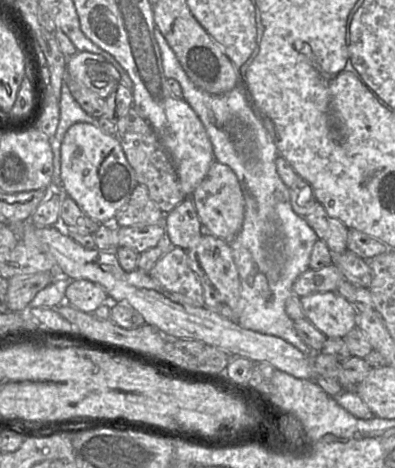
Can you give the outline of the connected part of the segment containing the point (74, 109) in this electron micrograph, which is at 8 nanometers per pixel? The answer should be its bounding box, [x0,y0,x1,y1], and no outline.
[50,83,96,186]

